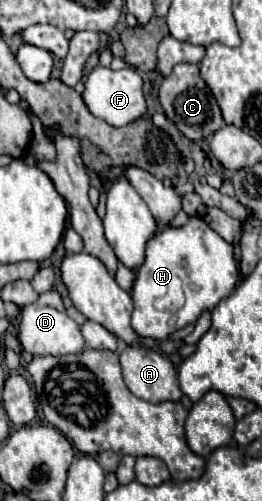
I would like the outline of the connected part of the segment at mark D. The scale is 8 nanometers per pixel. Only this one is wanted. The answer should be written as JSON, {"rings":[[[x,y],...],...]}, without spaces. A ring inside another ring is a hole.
{"rings":[[[48,293],[48,301],[44,301],[46,295],[40,295],[40,301],[34,301],[26,307],[22,307],[22,319],[18,329],[18,341],[22,343],[24,351],[30,355],[70,355],[80,353],[84,349],[84,337],[80,333],[80,325],[70,319],[62,307],[62,299],[58,293]]]}

